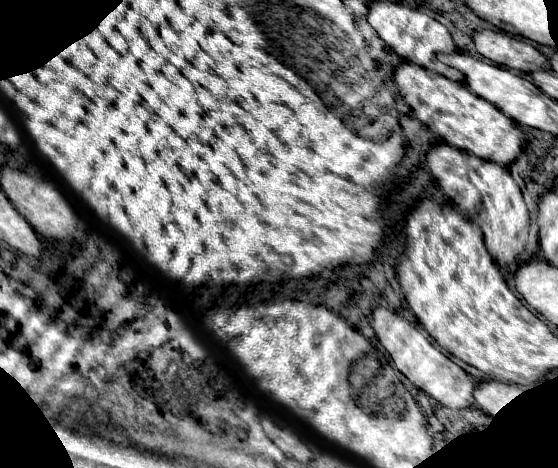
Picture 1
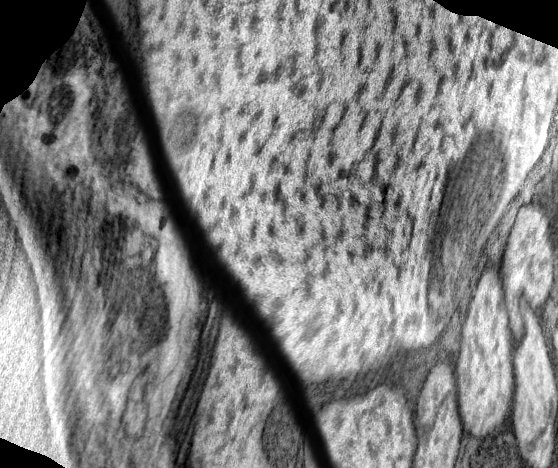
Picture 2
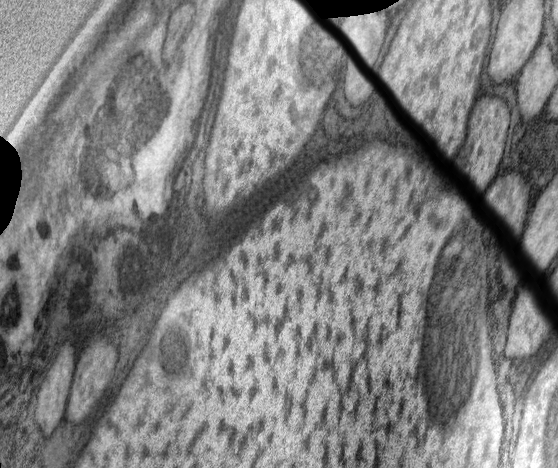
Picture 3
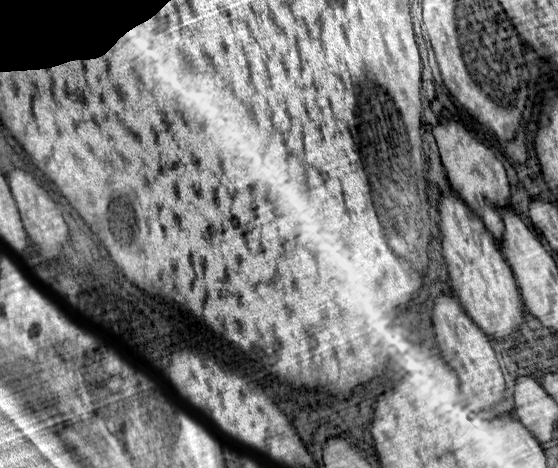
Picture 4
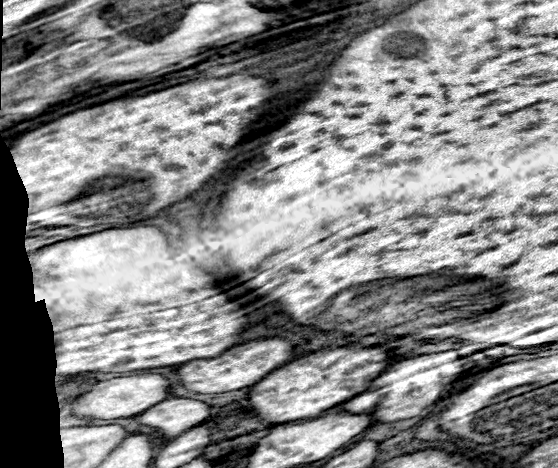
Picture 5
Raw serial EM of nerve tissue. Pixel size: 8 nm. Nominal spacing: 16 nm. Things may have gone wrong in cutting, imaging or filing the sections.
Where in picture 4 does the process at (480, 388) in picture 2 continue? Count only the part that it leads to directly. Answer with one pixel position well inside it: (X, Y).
(480, 280)

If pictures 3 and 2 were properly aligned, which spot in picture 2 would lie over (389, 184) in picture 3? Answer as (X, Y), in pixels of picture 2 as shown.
(352, 343)

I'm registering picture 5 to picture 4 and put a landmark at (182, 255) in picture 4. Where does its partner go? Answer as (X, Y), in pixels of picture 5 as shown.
(366, 97)

